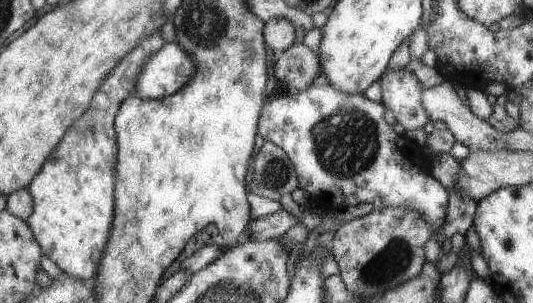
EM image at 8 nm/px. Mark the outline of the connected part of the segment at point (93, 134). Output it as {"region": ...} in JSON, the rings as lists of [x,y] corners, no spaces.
{"region":[[[159,30],[122,59],[122,63],[102,83],[90,110],[70,127],[65,139],[28,188],[35,204],[28,224],[38,244],[62,272],[74,277],[93,281],[112,239],[119,155],[116,117],[122,103],[138,91],[136,85],[144,65],[164,43]]]}

